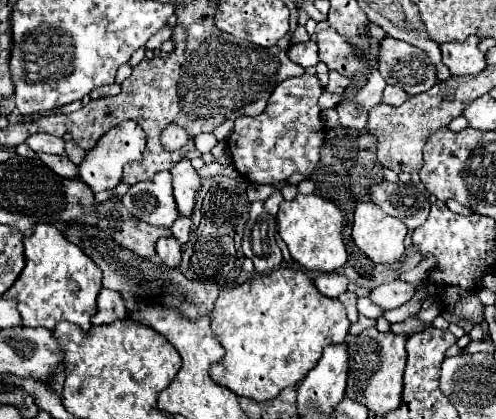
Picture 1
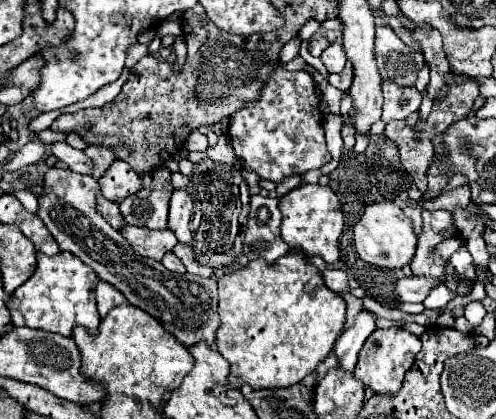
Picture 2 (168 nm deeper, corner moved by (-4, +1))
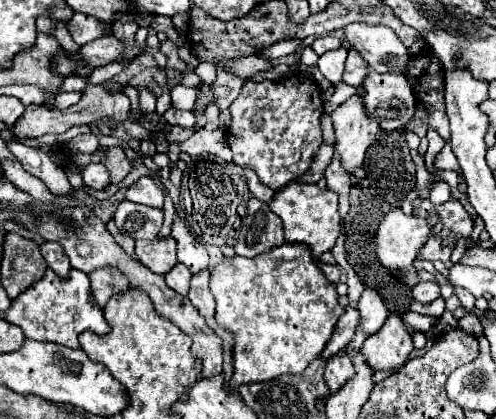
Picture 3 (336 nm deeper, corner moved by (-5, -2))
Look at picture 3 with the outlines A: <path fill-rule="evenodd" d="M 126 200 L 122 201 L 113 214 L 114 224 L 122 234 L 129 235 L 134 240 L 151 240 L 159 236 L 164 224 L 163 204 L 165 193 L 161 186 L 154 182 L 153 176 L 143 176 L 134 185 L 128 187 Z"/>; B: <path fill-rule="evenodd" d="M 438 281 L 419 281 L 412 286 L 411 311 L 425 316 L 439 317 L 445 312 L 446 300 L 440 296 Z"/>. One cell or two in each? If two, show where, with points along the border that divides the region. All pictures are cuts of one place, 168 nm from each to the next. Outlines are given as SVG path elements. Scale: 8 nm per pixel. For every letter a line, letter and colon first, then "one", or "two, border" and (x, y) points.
A: two, border (126, 200), (144, 204), (162, 208)
B: two, border (439, 296), (429, 302), (413, 300)

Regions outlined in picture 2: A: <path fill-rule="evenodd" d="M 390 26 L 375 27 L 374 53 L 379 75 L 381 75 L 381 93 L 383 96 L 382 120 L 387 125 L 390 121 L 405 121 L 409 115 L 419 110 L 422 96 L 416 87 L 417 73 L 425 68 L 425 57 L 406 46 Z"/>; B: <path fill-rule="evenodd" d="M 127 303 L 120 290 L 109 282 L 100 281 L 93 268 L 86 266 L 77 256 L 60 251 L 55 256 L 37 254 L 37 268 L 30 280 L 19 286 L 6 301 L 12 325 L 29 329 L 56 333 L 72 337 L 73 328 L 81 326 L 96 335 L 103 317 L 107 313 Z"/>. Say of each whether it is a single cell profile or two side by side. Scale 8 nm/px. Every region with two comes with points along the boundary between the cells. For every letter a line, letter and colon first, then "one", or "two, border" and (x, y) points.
A: two, border (382, 80), (388, 79), (400, 85), (412, 86)
B: two, border (100, 281), (94, 288), (93, 298), (101, 318)

